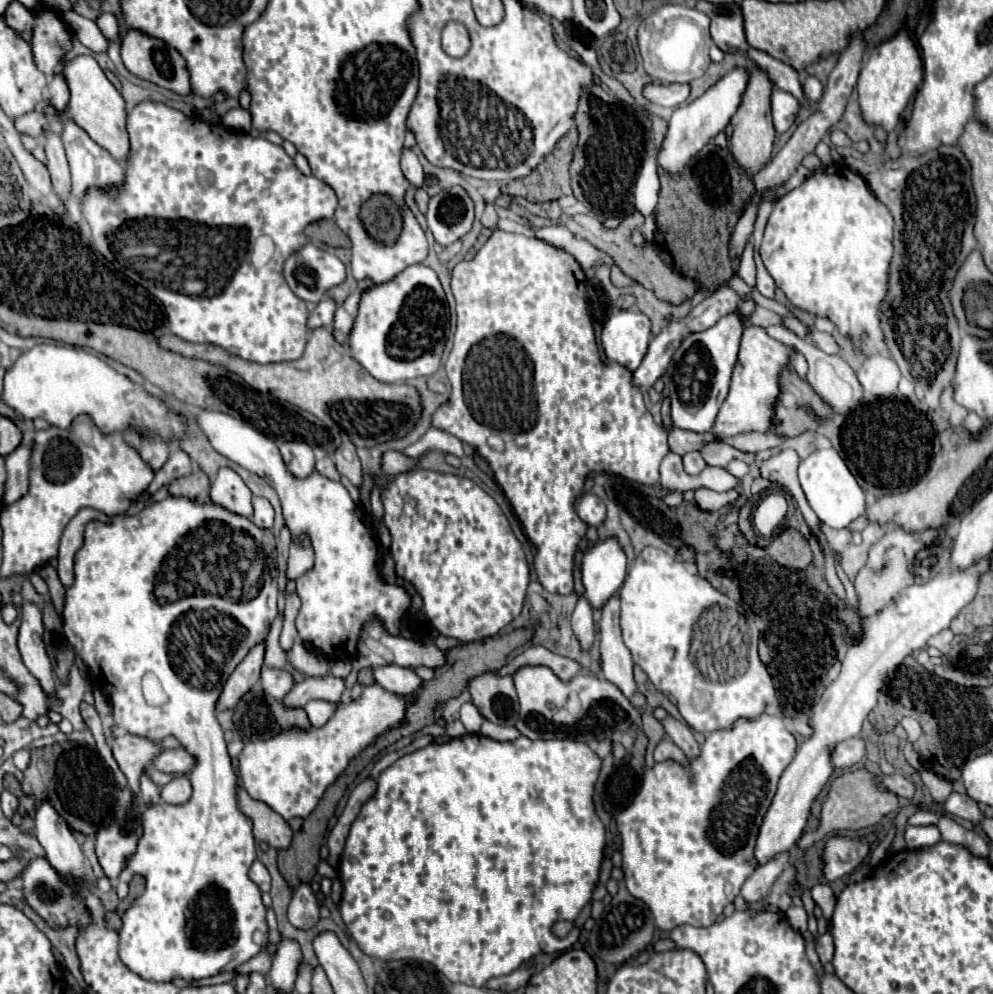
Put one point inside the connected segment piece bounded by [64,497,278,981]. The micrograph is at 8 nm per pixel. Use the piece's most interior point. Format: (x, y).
(162, 668)

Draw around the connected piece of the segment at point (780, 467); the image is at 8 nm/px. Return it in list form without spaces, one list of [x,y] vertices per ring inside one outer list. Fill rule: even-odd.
[[[784,449],[780,451],[778,455],[772,455],[770,459],[762,461],[758,465],[760,469],[760,475],[772,483],[778,483],[782,485],[784,489],[788,489],[788,493],[794,497],[794,501],[798,503],[798,509],[802,511],[806,523],[810,525],[812,533],[818,533],[820,531],[820,521],[818,517],[814,515],[814,511],[810,509],[802,489],[800,489],[800,483],[798,483],[798,477],[796,477],[796,469],[798,469],[798,455],[794,449]]]

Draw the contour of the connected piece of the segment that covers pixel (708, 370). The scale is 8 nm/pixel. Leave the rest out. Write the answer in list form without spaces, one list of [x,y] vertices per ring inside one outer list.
[[[736,313],[722,317],[708,331],[688,335],[672,357],[666,373],[666,387],[672,399],[672,423],[678,429],[694,433],[710,433],[716,415],[728,395],[732,367],[736,365],[738,345],[742,335],[742,321]]]

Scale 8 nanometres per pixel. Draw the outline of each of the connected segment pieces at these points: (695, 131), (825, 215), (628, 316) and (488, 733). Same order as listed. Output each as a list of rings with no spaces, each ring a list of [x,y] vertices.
[[[736,67],[732,73],[724,75],[714,87],[710,87],[702,97],[676,109],[668,121],[668,131],[656,153],[658,169],[662,169],[666,175],[672,175],[672,179],[676,179],[676,175],[684,171],[684,163],[688,163],[692,155],[696,155],[704,145],[708,145],[730,123],[732,115],[740,105],[740,97],[746,89],[746,81],[748,81],[746,69]]]
[[[846,165],[822,167],[814,171],[800,187],[792,189],[774,203],[774,211],[768,219],[760,245],[760,257],[768,273],[776,281],[776,287],[786,293],[792,305],[802,311],[828,317],[842,335],[860,339],[866,355],[888,355],[888,347],[880,331],[878,305],[886,295],[888,265],[894,251],[892,227],[894,219],[890,211],[874,197],[874,193],[868,189],[866,181],[858,173],[850,171]]]
[[[638,309],[612,313],[602,329],[602,347],[610,361],[634,371],[652,339],[652,323]]]
[[[490,721],[482,723],[480,733],[484,737],[496,739],[496,741],[514,741],[514,739],[520,737],[520,731],[516,731],[516,727],[502,727],[502,725],[496,725],[496,723],[490,723]]]

